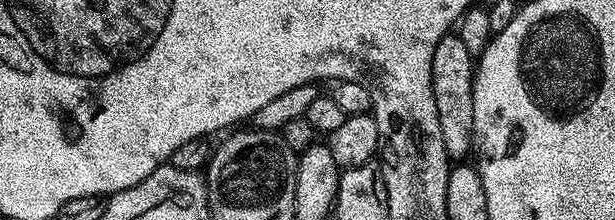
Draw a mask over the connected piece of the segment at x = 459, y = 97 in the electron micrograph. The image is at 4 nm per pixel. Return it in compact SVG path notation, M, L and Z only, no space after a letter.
M456 34L441 37L431 62L431 82L435 110L439 110L439 130L443 130L443 146L450 157L465 158L473 140L473 74L475 58Z

